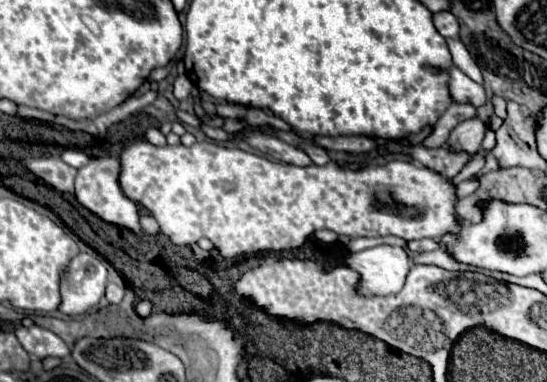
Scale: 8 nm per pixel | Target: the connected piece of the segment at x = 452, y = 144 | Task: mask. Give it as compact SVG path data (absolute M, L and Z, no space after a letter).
M477 116L471 120L461 122L447 140L447 146L451 152L467 152L467 154L477 154L481 148L481 140L485 134L485 124Z

